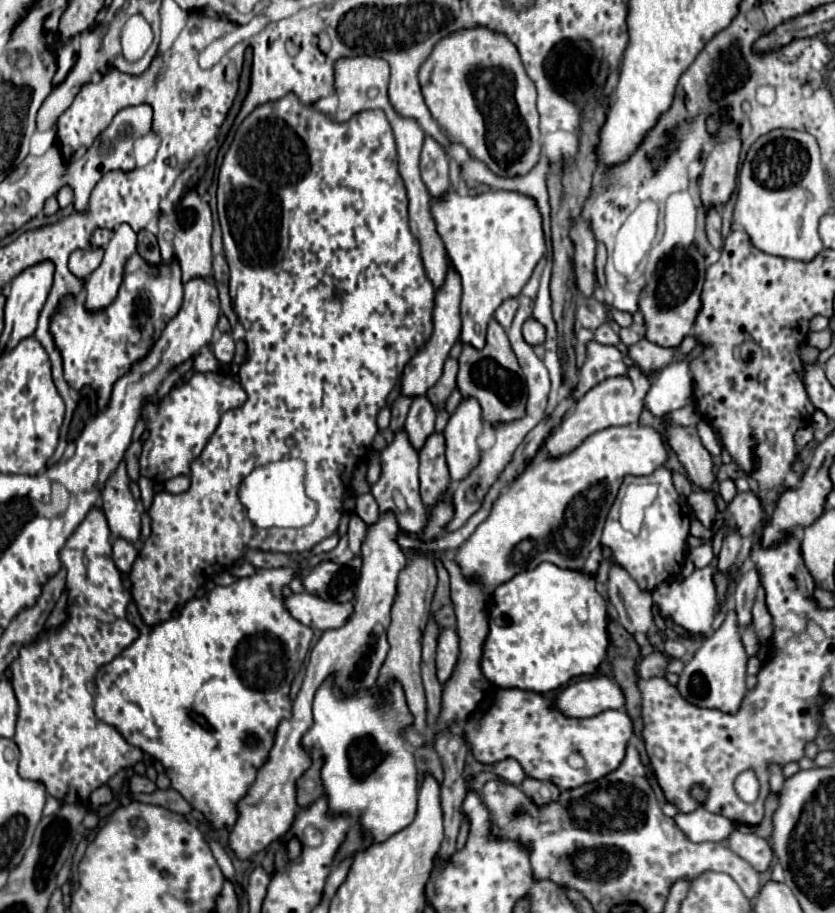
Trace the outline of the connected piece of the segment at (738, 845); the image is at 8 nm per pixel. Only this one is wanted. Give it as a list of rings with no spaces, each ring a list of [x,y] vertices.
[[[735,830],[729,836],[729,848],[737,856],[747,860],[757,872],[765,872],[773,862],[773,850],[771,850],[769,842],[759,838],[757,834],[743,834],[743,832]]]

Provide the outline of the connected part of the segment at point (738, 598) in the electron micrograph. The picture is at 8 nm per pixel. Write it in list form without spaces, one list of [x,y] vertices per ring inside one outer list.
[[[749,570],[739,584],[735,586],[733,598],[735,598],[735,612],[737,612],[737,620],[741,624],[741,628],[745,628],[752,622],[751,610],[753,607],[753,600],[757,598],[759,592],[759,576],[757,570]]]

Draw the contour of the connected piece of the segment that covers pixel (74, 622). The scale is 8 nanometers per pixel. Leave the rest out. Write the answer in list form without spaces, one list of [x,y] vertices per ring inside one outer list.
[[[99,508],[89,510],[59,558],[67,568],[67,620],[33,638],[11,662],[11,682],[19,704],[13,740],[21,752],[21,778],[45,784],[47,794],[61,804],[87,806],[93,790],[143,758],[139,748],[127,744],[115,726],[101,722],[93,712],[97,670],[137,638],[137,628],[125,620],[131,592],[123,588],[113,564],[111,534]]]

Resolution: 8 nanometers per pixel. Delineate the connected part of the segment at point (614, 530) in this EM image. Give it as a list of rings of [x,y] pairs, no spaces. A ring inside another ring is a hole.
[[[655,470],[647,478],[627,476],[621,490],[619,490],[617,502],[611,508],[611,512],[609,512],[607,520],[605,520],[605,526],[603,526],[601,546],[607,546],[607,548],[613,550],[613,560],[619,566],[623,566],[643,590],[653,590],[657,584],[665,582],[669,576],[681,572],[681,566],[683,566],[683,560],[685,560],[685,540],[689,536],[689,516],[685,512],[685,504],[687,504],[685,498],[679,496],[675,492],[675,488],[673,488],[673,480],[671,480],[669,470]],[[631,480],[637,482],[637,484],[643,484],[643,482],[657,482],[659,484],[659,496],[657,496],[655,504],[645,510],[645,522],[643,522],[643,528],[641,528],[639,536],[633,536],[631,532],[621,528],[619,512],[617,512],[619,500],[621,500],[621,496],[625,492],[625,486]]]

